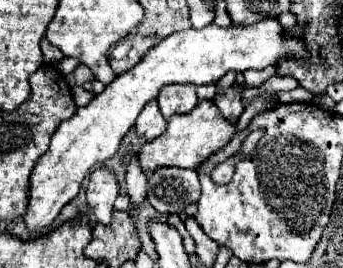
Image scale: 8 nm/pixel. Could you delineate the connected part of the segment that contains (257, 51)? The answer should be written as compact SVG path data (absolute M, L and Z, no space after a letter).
M265 18L255 24L231 24L227 28L209 24L203 30L183 30L167 36L153 46L137 66L119 74L107 88L97 94L87 106L77 108L75 116L63 120L51 138L49 150L39 158L29 180L29 200L25 210L25 226L29 232L39 232L53 224L61 208L73 200L91 168L109 160L123 136L133 128L143 106L157 98L165 84L215 84L231 72L249 68L263 70L279 60L307 60L309 50L303 38L289 38L277 18Z

